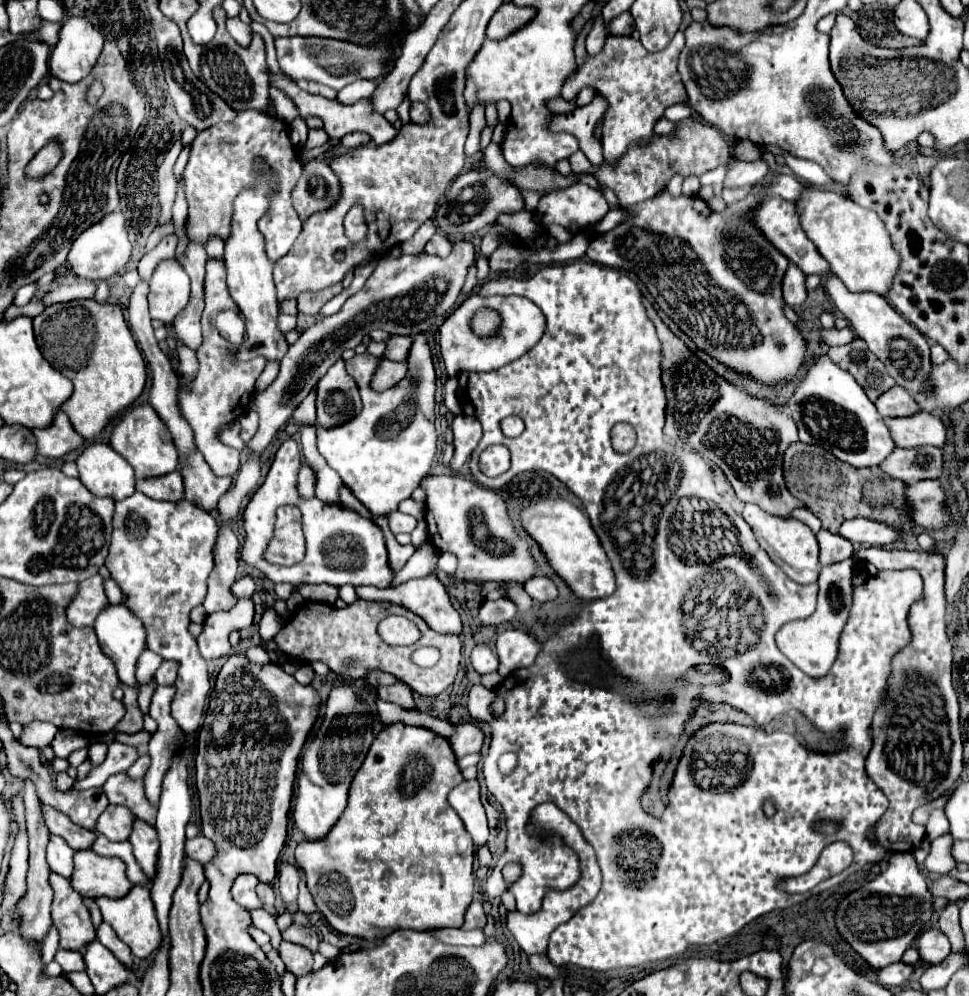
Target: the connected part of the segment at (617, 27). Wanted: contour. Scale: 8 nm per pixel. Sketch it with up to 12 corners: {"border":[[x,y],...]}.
{"border":[[623,12],[609,22],[611,34],[631,34],[633,18]]}

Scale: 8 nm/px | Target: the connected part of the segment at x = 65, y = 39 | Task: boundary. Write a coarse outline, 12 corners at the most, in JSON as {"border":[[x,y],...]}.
{"border":[[67,16],[49,56],[51,74],[77,82],[95,66],[103,36]]}

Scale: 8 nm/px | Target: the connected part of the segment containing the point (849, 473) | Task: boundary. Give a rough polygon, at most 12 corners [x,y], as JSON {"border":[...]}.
{"border":[[793,442],[785,484],[837,532],[871,518],[901,528],[905,484]]}

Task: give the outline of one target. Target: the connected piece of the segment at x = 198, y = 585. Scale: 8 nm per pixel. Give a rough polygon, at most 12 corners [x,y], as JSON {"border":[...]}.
{"border":[[187,500],[115,504],[105,566],[147,648],[181,664],[171,716],[209,704],[189,612],[219,526]]}

